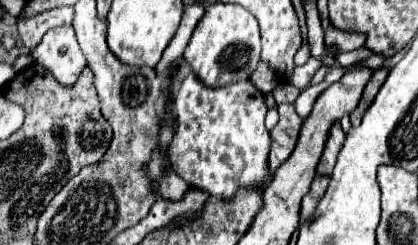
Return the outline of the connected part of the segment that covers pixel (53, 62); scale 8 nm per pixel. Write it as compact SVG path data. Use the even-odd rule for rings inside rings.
M53 28L31 52L33 60L49 70L63 86L75 84L82 70L87 66L83 52L75 40L73 28ZM65 48L65 52L61 52Z

